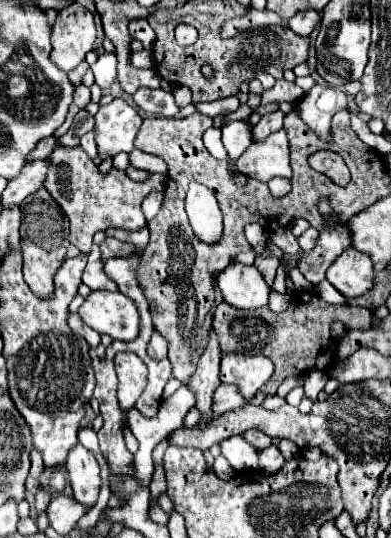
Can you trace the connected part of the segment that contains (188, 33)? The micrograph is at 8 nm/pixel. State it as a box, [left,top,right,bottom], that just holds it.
[175,23,198,46]

